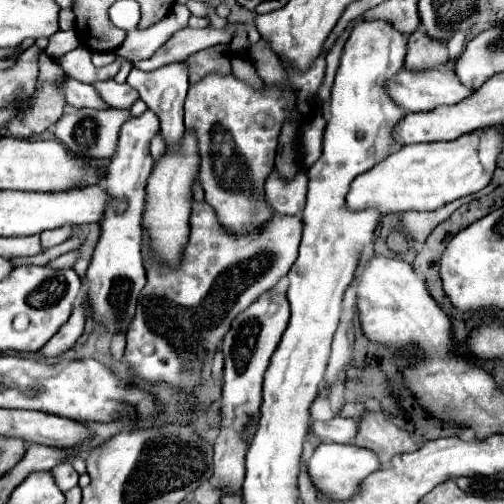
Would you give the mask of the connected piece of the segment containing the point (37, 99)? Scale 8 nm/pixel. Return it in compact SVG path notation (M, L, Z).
M46 53L40 55L40 77L34 91L34 97L30 99L30 105L8 125L14 137L28 139L32 135L40 135L50 125L58 121L64 113L64 81L66 75L62 67L50 59Z

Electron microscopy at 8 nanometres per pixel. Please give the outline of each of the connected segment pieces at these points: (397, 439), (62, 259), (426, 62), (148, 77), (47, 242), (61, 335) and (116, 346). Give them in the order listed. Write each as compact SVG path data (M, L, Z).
M370 411L360 417L360 431L354 441L358 447L372 449L386 465L394 455L412 453L418 449L412 433L392 425L380 411Z
M70 251L70 253L64 253L64 255L60 255L58 259L54 259L50 265L54 265L56 269L64 269L64 267L74 267L74 263L78 261L78 257L80 257L80 253L78 251Z
M414 31L408 37L408 53L406 53L406 69L408 71L428 71L438 69L448 63L448 49L440 41L430 41L422 31Z
M170 63L164 65L156 71L144 73L140 69L132 69L128 75L128 85L132 85L140 99L160 117L160 135L166 143L168 149L178 149L182 147L182 137L184 137L184 119L182 119L182 107L184 107L184 99L188 93L188 77L186 77L186 65L182 63Z
M62 225L62 227L58 227L58 229L42 231L42 233L40 233L42 247L44 247L44 249L50 249L50 247L54 247L54 245L64 243L66 239L72 237L72 229L74 229L74 225Z
M78 305L78 307L72 311L70 319L68 319L68 321L58 329L58 333L42 347L42 353L44 353L46 357L56 357L56 355L60 355L62 351L70 349L70 347L80 339L80 335L84 333L86 319L88 319L88 309L86 309L86 305Z
M116 331L116 333L112 335L112 357L114 357L114 359L122 359L124 345L126 345L124 333L122 333L122 331Z

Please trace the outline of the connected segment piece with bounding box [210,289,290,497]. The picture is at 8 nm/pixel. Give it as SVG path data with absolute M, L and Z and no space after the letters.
M276 289L262 293L250 309L244 309L230 325L224 341L224 387L222 387L222 425L220 435L214 443L214 473L210 483L214 483L222 497L236 495L242 497L242 481L244 481L244 455L246 443L242 441L242 429L250 421L252 415L258 413L262 403L262 379L268 369L270 357L278 347L278 341L288 325L290 305L284 295L278 295Z

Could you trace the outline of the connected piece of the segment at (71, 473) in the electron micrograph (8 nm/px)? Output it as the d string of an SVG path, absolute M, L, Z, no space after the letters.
M64 463L64 465L58 465L52 469L52 475L56 479L56 485L60 487L60 491L68 491L72 487L78 485L78 473L74 471L74 467L70 463Z

